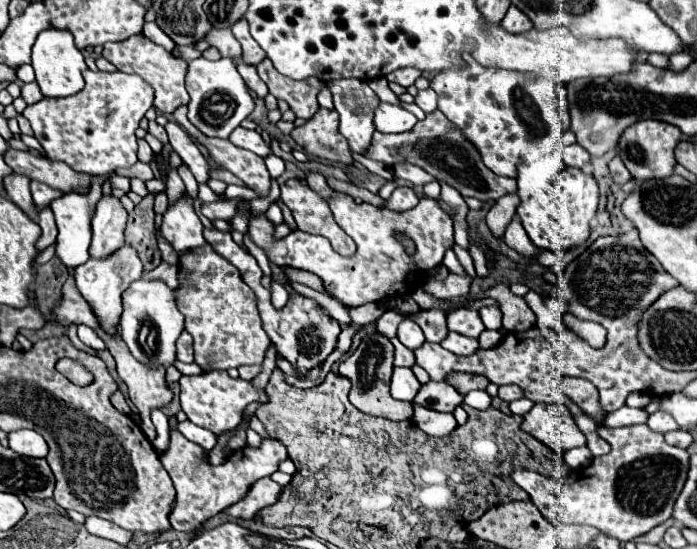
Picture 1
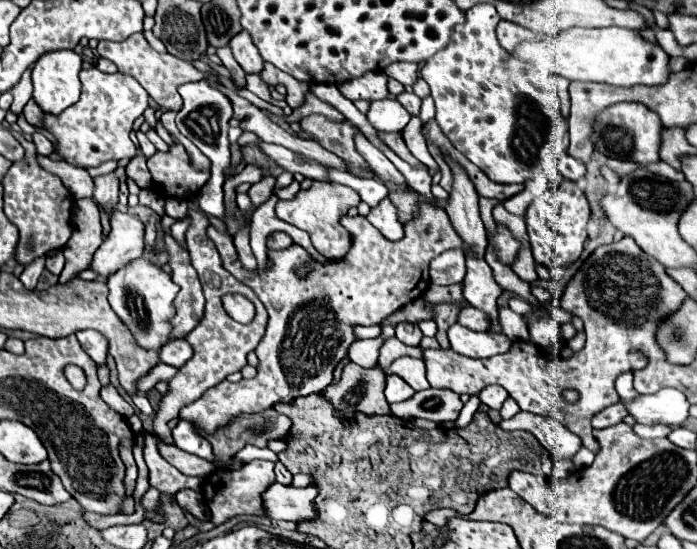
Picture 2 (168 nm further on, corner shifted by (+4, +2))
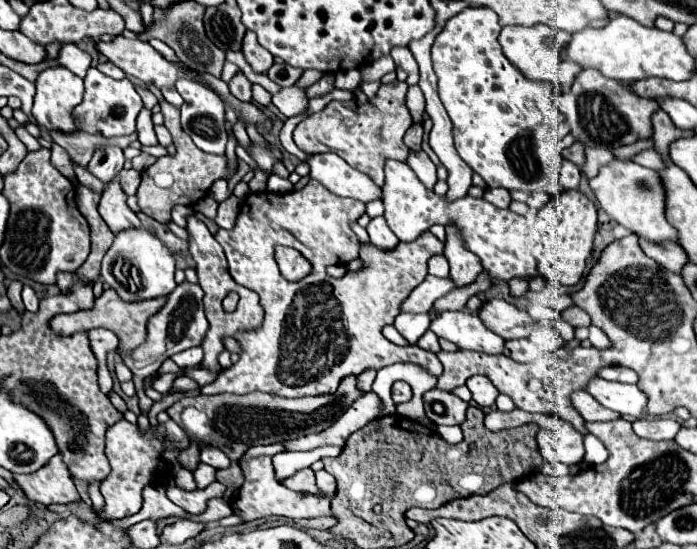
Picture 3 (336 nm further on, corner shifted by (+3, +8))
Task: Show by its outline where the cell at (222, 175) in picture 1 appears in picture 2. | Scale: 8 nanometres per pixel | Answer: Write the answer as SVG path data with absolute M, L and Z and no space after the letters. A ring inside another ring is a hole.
M284 232L272 233L266 241L268 248L273 250L280 250L289 247L293 243L293 240Z

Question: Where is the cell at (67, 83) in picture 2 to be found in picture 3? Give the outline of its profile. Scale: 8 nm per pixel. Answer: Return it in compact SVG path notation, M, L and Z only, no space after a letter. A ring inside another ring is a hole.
M51 66L51 68L45 68L37 76L35 88L37 92L35 92L35 102L33 102L33 116L37 124L45 126L47 130L63 130L63 132L77 130L73 124L71 112L83 98L83 80L63 66Z

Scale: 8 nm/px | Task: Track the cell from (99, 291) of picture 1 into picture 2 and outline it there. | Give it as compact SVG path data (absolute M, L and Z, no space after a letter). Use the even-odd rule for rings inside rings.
M114 208L110 212L110 234L94 254L92 270L106 278L110 270L118 270L126 262L140 258L144 250L144 224L138 218Z

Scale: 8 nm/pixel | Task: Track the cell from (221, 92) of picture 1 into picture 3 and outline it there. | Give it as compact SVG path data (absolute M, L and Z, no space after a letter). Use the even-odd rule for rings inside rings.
M177 80L177 92L183 96L181 106L181 126L193 138L193 142L209 154L225 154L227 146L227 130L225 130L225 104L223 100L207 86L193 82L193 80Z

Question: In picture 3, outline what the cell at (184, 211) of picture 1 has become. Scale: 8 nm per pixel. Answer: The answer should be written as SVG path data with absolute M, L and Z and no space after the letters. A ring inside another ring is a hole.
M183 280L171 294L167 294L167 304L155 316L151 316L151 320L147 324L145 344L139 346L137 350L133 350L131 354L123 356L123 362L135 374L137 392L143 390L143 376L155 374L165 358L169 358L177 352L183 352L185 348L199 346L205 332L207 332L207 328L209 328L209 322L207 322L205 312L203 312L203 290L199 288L199 284Z

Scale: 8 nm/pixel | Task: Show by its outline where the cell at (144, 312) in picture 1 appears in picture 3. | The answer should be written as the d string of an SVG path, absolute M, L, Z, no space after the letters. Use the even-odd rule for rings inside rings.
M131 228L131 230L119 232L101 262L103 282L111 286L121 300L127 300L127 302L151 300L151 298L161 298L169 294L177 286L177 282L173 280L173 272L175 272L173 254L167 252L163 242L159 242L145 228Z

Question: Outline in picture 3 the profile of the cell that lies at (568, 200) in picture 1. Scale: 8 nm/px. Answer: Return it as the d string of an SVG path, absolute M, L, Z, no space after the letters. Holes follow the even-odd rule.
M563 190L561 196L547 202L537 212L537 226L541 240L533 246L533 256L537 260L537 270L551 284L573 286L583 276L587 258L591 256L593 234L597 228L597 208L579 190Z

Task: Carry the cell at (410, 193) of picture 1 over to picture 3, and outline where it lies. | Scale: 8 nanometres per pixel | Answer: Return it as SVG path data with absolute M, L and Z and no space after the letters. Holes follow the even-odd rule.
M375 216L369 226L367 226L367 232L369 232L369 238L375 246L383 248L383 250L389 250L389 248L395 248L399 244L399 238L391 232L391 228L387 228L387 220L383 220L383 216Z

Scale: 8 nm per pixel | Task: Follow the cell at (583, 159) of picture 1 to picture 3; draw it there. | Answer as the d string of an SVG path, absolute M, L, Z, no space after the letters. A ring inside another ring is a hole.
M563 160L561 164L561 176L559 176L559 182L565 190L569 188L577 188L579 186L579 180L581 180L581 170L579 166L571 164L569 160Z

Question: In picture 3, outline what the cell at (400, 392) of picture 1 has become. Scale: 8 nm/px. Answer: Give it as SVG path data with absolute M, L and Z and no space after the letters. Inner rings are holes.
M395 382L391 394L393 394L393 402L395 402L395 404L407 402L407 400L411 400L411 396L413 396L413 394L411 394L411 386L409 386L407 382Z

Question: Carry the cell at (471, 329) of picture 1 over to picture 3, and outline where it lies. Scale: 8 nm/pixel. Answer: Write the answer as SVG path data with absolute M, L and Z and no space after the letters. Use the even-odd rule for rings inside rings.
M487 300L479 308L477 316L489 330L503 336L505 340L525 338L535 328L535 322L529 314L525 314L523 310L515 308L505 300Z

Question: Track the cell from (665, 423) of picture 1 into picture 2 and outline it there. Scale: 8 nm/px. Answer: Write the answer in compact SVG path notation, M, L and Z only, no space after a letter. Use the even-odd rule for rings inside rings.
M634 424L634 432L640 438L666 438L672 432L672 428L664 426L664 424L656 424L656 426L638 426L638 424Z

